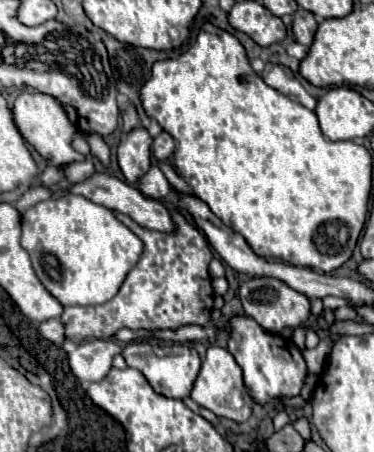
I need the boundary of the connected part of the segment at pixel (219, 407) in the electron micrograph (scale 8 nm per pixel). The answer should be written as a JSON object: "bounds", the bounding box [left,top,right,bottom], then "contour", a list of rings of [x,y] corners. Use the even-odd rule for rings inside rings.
{"bounds":[192,346,254,422],"contour":[[[210,346],[208,352],[206,352],[206,358],[202,362],[202,368],[200,368],[200,374],[194,382],[194,388],[192,388],[192,398],[212,410],[216,416],[224,416],[224,418],[230,418],[230,420],[236,420],[236,422],[244,422],[250,418],[252,414],[252,408],[254,408],[254,400],[250,398],[250,388],[244,384],[244,378],[242,378],[242,370],[240,366],[236,364],[234,356],[226,350],[226,348],[220,348],[220,346]],[[238,384],[238,390],[244,394],[244,406],[240,410],[232,410],[226,402],[228,402],[228,396],[230,396],[230,390]]]}

